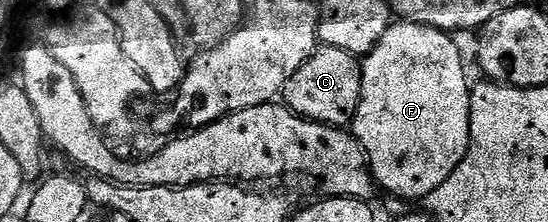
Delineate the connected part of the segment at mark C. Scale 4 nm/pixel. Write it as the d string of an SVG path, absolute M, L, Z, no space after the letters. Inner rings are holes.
M323 45L300 67L297 75L289 79L281 94L282 104L292 109L298 117L316 121L322 125L347 127L354 122L357 107L361 103L363 67L360 58L349 51Z

